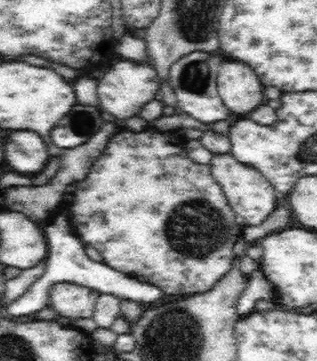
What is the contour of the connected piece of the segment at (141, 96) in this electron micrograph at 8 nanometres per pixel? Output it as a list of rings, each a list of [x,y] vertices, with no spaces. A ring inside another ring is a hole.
[[[124,59],[108,68],[104,76],[97,80],[97,94],[99,94],[99,108],[116,119],[114,134],[126,130],[125,121],[138,115],[145,104],[152,102],[159,88],[157,71],[147,62],[133,62]]]

